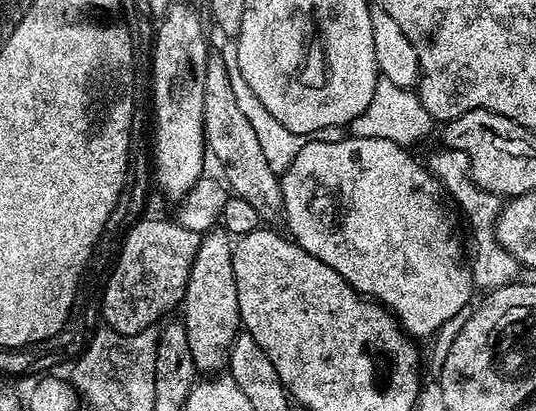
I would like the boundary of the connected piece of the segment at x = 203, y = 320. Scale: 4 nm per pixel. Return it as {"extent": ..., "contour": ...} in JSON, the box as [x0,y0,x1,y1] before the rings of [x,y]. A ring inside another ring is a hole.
{"extent":[179,226,243,374],"contour":[[[220,226],[202,235],[195,262],[191,262],[185,296],[179,305],[179,319],[187,330],[191,358],[195,358],[195,366],[201,374],[217,374],[228,365],[231,346],[243,328],[239,314],[239,294],[235,290],[233,245],[229,233]]]}

